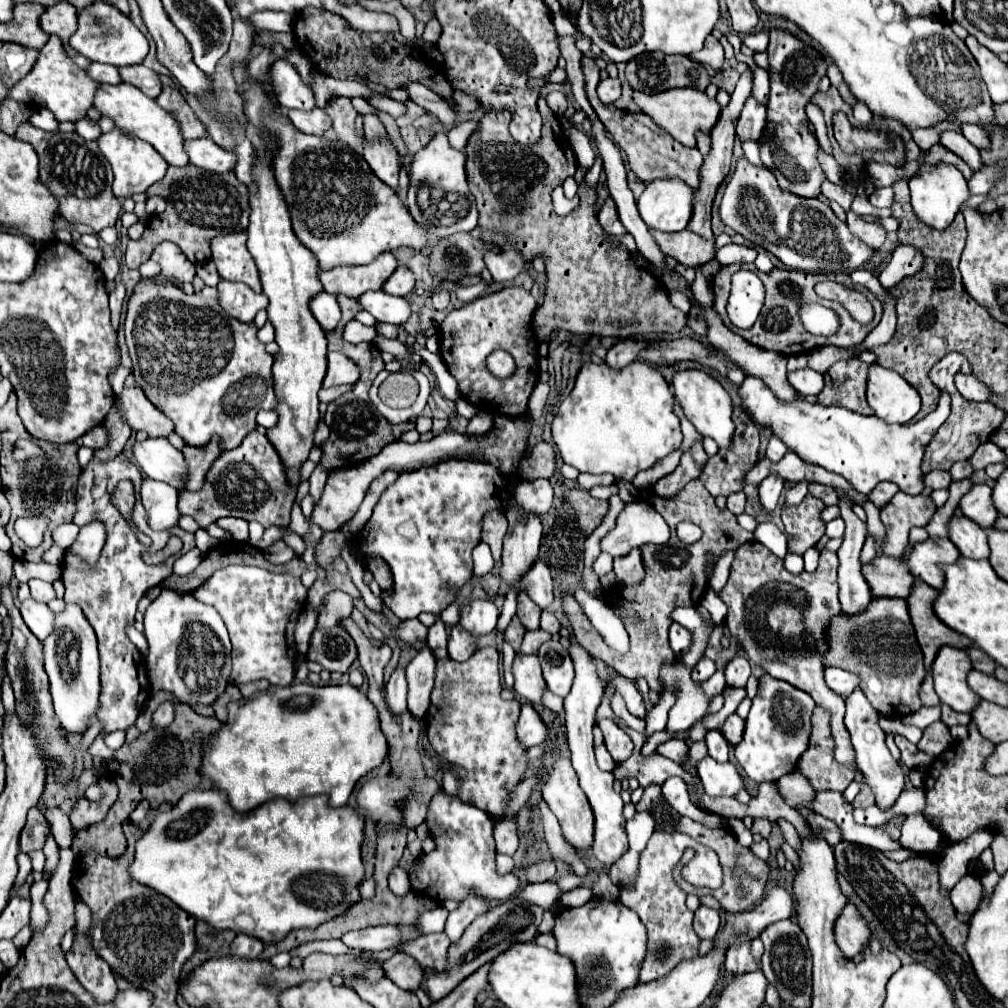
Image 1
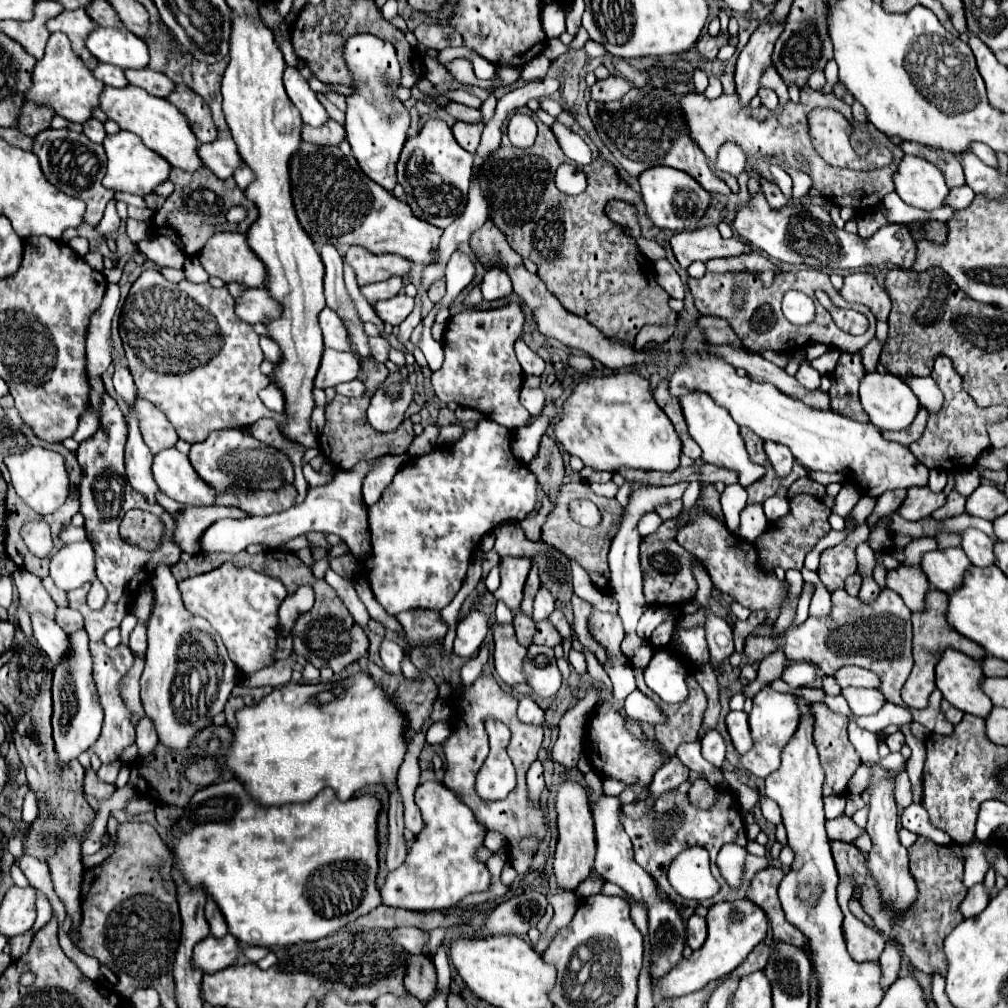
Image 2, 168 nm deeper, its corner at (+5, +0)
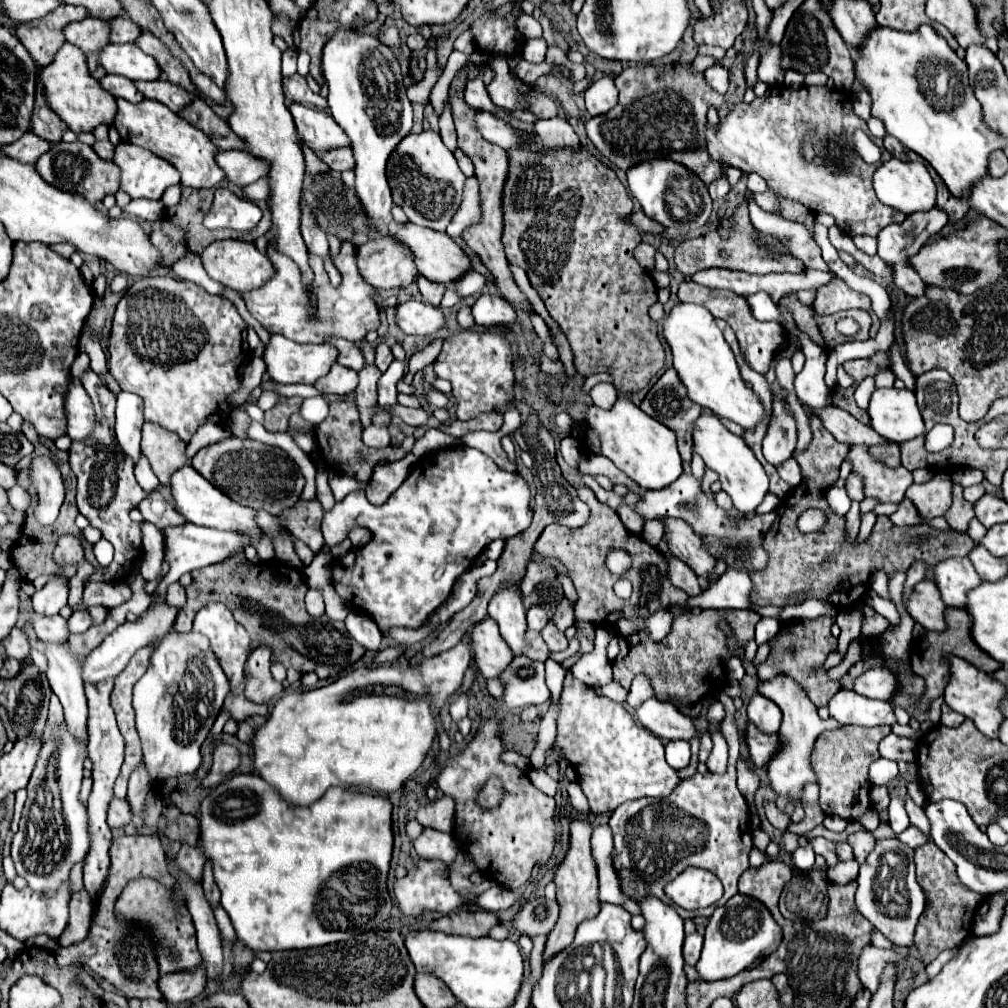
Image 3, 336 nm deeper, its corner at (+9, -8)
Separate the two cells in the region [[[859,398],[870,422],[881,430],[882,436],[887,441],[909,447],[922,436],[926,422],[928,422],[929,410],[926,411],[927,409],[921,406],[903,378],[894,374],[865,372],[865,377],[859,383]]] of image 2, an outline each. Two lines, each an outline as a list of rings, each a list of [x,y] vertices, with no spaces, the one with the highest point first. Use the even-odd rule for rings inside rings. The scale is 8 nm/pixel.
[[[865,372],[865,377],[859,383],[859,398],[870,422],[879,430],[900,431],[911,426],[921,404],[903,378],[894,374]]]
[[[923,406],[918,410],[914,422],[911,423],[909,428],[900,431],[881,430],[882,436],[887,441],[893,441],[909,447],[911,443],[914,443],[922,436],[922,432],[925,429],[926,422],[928,422],[929,410],[926,411]]]

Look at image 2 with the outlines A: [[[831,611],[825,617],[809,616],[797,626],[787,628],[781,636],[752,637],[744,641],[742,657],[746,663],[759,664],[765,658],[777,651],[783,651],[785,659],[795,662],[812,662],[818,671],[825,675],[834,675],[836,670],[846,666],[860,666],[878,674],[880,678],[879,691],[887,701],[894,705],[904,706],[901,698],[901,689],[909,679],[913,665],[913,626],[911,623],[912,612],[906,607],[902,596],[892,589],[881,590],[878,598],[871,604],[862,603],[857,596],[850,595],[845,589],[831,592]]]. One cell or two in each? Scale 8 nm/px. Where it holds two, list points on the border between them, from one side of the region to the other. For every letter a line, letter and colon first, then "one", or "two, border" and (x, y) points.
A: one

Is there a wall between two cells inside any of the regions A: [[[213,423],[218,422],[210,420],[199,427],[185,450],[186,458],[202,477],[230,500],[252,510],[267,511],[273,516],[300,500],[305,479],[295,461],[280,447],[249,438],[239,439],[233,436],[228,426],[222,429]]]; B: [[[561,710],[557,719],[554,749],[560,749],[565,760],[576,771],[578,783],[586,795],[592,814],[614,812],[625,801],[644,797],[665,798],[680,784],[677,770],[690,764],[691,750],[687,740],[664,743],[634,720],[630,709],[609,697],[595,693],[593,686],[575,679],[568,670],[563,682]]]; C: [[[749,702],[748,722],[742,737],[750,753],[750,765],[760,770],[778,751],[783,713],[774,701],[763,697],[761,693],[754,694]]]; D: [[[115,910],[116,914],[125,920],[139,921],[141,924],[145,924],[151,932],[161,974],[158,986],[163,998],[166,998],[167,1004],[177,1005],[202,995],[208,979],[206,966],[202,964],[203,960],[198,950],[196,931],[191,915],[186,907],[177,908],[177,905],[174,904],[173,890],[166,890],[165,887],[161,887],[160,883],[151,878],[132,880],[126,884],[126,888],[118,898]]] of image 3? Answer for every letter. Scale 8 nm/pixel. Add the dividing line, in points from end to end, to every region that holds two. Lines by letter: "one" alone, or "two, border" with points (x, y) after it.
A: two, border (232, 436), (225, 436), (203, 446), (190, 460)
B: two, border (665, 743), (665, 760), (676, 770)
C: two, border (748, 720), (761, 732), (778, 734)
D: two, border (201, 963), (193, 968), (165, 972), (161, 975)

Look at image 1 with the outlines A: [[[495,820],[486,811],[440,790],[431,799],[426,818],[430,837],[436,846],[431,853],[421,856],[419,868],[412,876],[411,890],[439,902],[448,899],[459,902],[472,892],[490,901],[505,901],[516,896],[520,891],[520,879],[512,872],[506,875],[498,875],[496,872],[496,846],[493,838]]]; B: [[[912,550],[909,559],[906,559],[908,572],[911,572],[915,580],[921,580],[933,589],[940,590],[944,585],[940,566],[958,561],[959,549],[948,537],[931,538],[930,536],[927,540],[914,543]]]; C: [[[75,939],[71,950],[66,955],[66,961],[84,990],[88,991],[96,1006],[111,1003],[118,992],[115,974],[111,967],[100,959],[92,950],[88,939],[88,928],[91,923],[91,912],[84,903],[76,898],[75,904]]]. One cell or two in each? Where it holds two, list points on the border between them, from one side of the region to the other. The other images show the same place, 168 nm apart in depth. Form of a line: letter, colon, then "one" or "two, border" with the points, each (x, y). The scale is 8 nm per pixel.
A: one
B: one
C: one

